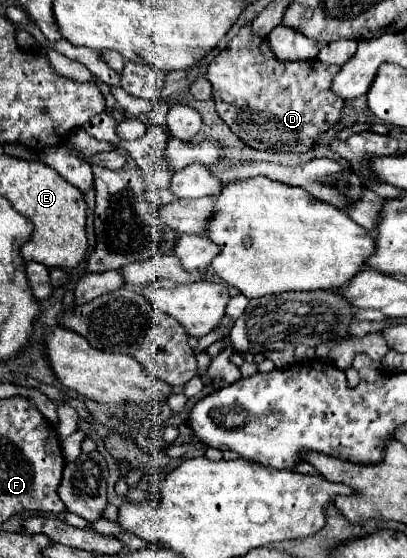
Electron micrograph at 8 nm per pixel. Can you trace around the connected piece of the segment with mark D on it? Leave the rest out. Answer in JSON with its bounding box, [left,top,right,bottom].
[206,23,344,153]

